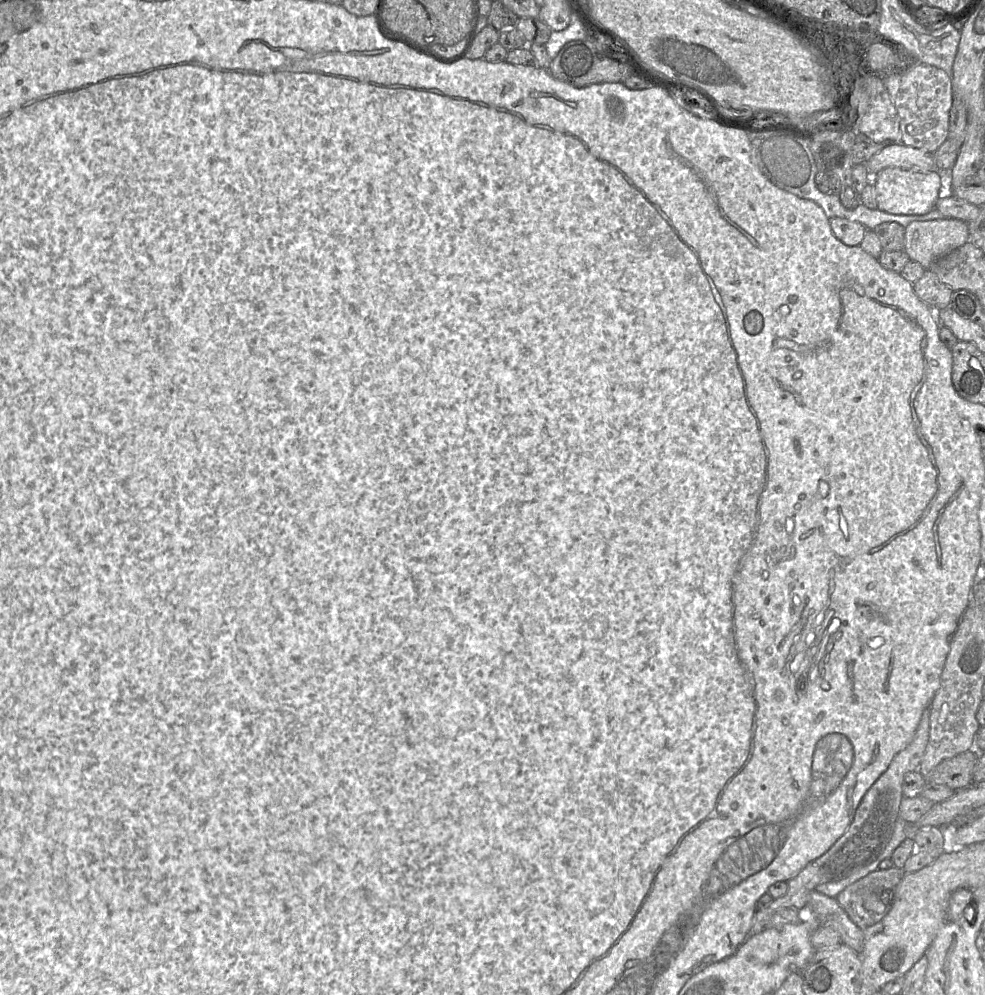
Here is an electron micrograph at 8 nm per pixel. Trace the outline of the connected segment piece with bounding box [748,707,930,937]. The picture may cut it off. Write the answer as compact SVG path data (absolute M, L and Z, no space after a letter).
M930 707L923 712L911 742L896 754L887 770L866 792L845 833L827 852L808 863L796 877L787 881L788 891L784 896L773 899L767 908L755 911L748 937L765 930L766 923L779 909L794 908L798 911L807 912L810 893L818 885L844 879L872 863L882 853L891 839L896 820L899 817L899 807L904 797L902 791L904 775L907 772L918 770L929 740L929 726Z

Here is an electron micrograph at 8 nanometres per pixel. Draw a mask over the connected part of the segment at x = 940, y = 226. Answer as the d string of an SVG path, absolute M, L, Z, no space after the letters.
M953 218L914 221L904 230L903 251L925 270L938 258L969 241L967 223Z

